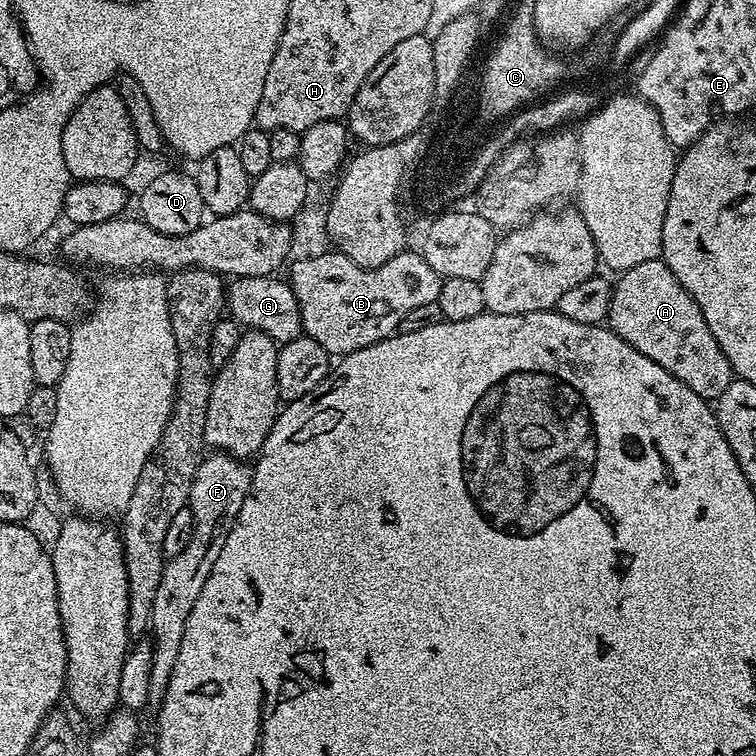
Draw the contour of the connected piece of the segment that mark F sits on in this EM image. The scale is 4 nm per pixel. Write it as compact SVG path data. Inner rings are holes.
M218 451L205 455L194 474L187 507L187 511L192 512L190 515L192 536L184 552L165 563L158 594L154 594L154 610L150 625L154 662L150 666L149 705L159 705L164 699L170 674L174 674L174 662L178 662L178 654L182 650L186 618L190 618L190 610L194 610L194 602L198 602L198 594L202 594L202 586L206 586L206 578L210 578L210 570L214 570L218 554L222 554L226 534L230 534L238 518L238 510L242 510L242 502L250 490L251 481L252 468L247 463L229 456L226 452Z

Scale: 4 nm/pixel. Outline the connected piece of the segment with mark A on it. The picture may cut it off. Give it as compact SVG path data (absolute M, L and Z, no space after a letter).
M663 259L642 262L615 277L606 324L622 342L630 342L638 354L646 354L650 362L658 362L678 382L686 382L703 400L715 402L734 378L722 346L714 342L702 310L698 310L698 302L674 278Z

